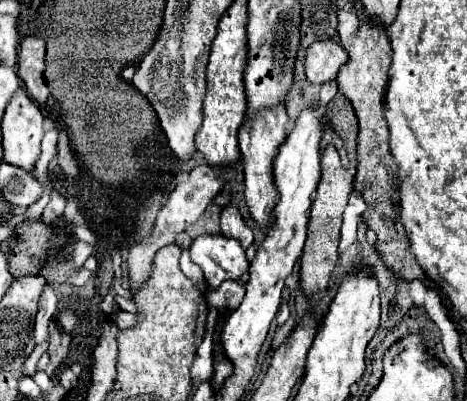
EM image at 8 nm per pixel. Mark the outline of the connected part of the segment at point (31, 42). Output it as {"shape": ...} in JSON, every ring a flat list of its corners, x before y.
{"shape":[[27,35,21,41,17,53,17,75,25,83,29,95,39,103,45,105,49,99,49,85,45,81,45,41,35,35]]}

